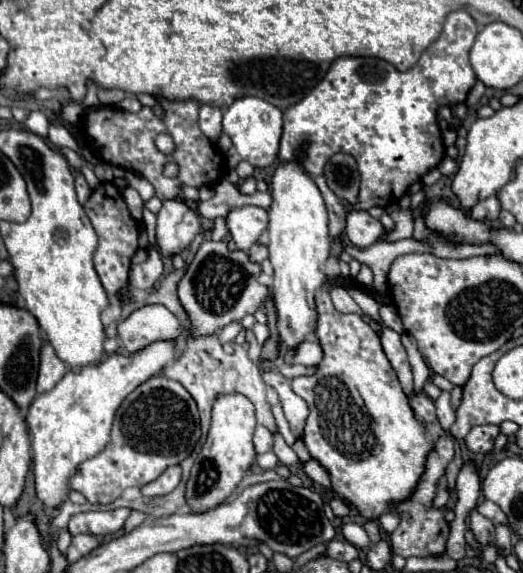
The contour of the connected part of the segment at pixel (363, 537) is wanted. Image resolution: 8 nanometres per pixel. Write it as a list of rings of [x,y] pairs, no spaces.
[[[347,523],[342,526],[342,535],[353,545],[360,549],[367,549],[371,545],[371,541],[364,528],[356,523]]]

